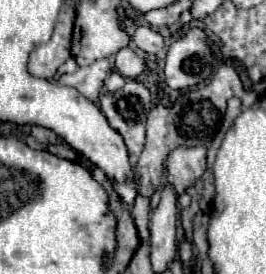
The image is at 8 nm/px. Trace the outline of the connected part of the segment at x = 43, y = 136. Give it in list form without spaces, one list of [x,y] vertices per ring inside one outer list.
[[[33,126],[31,128],[31,136],[41,142],[41,144],[57,144],[59,142],[59,136],[55,136],[51,130],[47,128],[39,128],[39,126]]]

